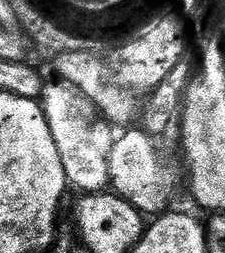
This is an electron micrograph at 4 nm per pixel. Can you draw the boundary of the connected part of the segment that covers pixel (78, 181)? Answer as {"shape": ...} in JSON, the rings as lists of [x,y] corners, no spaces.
{"shape":[[[62,80],[51,81],[44,87],[39,99],[45,119],[51,128],[51,136],[55,140],[55,148],[59,148],[59,160],[63,160],[65,177],[74,187],[81,191],[84,186],[96,186],[99,192],[110,185],[108,172],[109,150],[114,144],[110,136],[110,123],[102,117],[97,106],[85,104],[77,114],[79,93],[76,87]]]}

